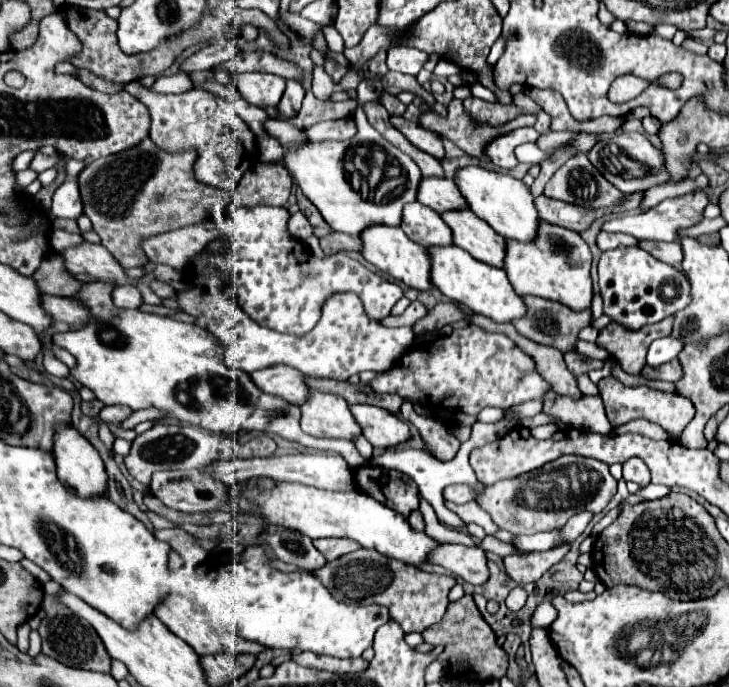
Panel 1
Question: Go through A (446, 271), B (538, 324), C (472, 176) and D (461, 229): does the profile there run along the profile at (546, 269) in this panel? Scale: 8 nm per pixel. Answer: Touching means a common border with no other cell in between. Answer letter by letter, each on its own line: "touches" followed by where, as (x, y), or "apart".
A: touches (511, 284)
B: touches (556, 301)
C: touches (530, 240)
D: touches (505, 254)

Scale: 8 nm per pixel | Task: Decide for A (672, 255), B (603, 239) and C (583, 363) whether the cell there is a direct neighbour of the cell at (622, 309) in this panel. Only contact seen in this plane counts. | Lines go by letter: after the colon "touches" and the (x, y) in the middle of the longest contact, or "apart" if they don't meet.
A: touches (658, 258)
B: touches (619, 246)
C: apart

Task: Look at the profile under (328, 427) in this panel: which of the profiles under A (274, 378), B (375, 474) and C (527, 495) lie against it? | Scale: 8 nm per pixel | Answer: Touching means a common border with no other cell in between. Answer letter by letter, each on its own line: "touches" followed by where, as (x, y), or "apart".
A: touches (306, 398)
B: apart
C: apart

